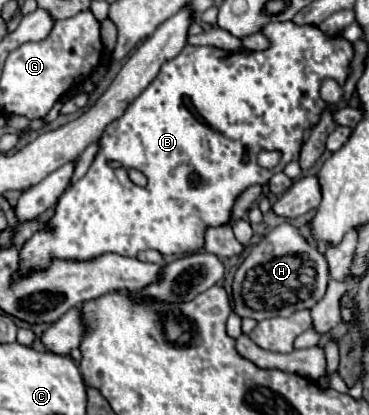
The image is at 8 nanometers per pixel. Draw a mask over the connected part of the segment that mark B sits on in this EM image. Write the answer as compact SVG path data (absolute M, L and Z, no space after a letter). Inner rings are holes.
M273 21L267 23L265 27L261 27L261 33L269 39L269 47L263 51L225 51L225 49L217 49L217 47L193 47L193 45L185 45L183 51L165 61L157 73L157 77L147 85L147 89L125 109L125 113L111 121L105 131L101 133L97 145L99 151L89 167L89 171L85 173L83 179L79 179L77 183L73 183L69 189L65 189L65 193L59 197L57 205L55 205L55 213L53 217L45 223L45 229L33 233L33 237L29 237L21 251L19 251L19 271L17 275L27 275L33 271L43 271L51 265L53 259L65 259L65 261L89 261L95 259L103 253L119 253L119 255L127 255L127 257L135 257L139 251L145 249L157 249L163 255L189 255L189 253L197 253L203 249L205 243L205 229L209 227L219 227L229 223L231 217L231 209L235 199L251 185L265 185L275 173L283 171L285 165L289 161L297 161L299 159L299 151L303 145L303 133L305 129L311 129L319 123L323 109L327 107L327 103L321 99L319 89L321 83L325 79L335 79L339 85L345 85L345 79L351 71L351 59L353 59L353 45L343 37L343 33L337 33L335 37L325 35L317 25L297 25L293 21ZM259 151L281 151L283 157L279 161L277 167L273 169L263 169L257 163L257 155ZM109 161L117 161L119 167L113 169L107 163ZM129 169L137 169L147 177L147 185L145 187L137 187L131 179L129 179Z

